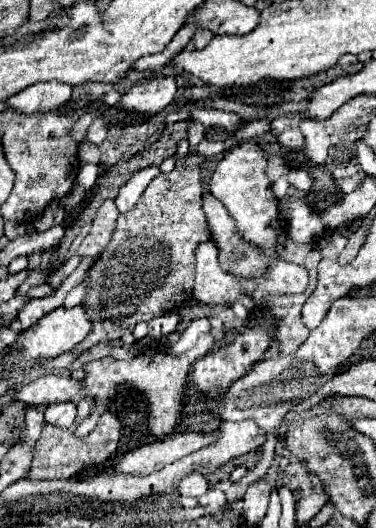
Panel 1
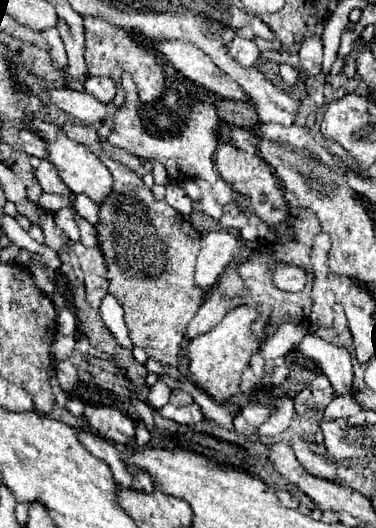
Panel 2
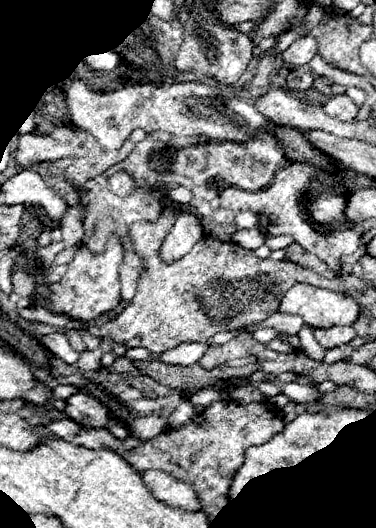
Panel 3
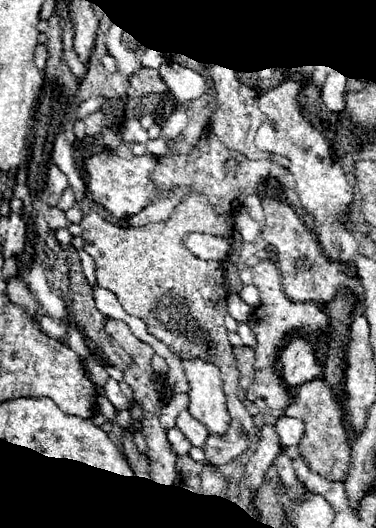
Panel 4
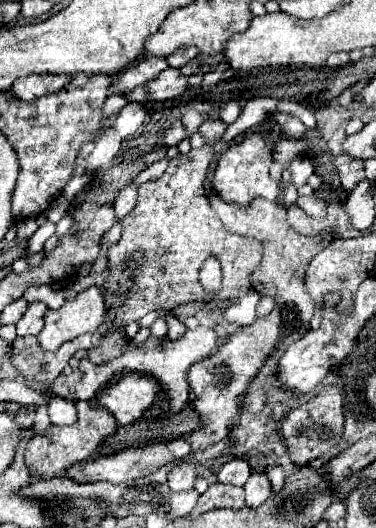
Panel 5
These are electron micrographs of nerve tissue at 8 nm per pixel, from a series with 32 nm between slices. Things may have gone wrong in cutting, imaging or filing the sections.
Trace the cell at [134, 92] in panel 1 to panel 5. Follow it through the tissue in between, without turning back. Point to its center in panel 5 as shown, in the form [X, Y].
[170, 84]

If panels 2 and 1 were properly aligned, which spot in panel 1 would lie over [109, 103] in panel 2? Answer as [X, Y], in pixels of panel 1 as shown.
[72, 400]

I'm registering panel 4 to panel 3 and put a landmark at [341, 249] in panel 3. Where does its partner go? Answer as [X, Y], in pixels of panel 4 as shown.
[270, 394]

